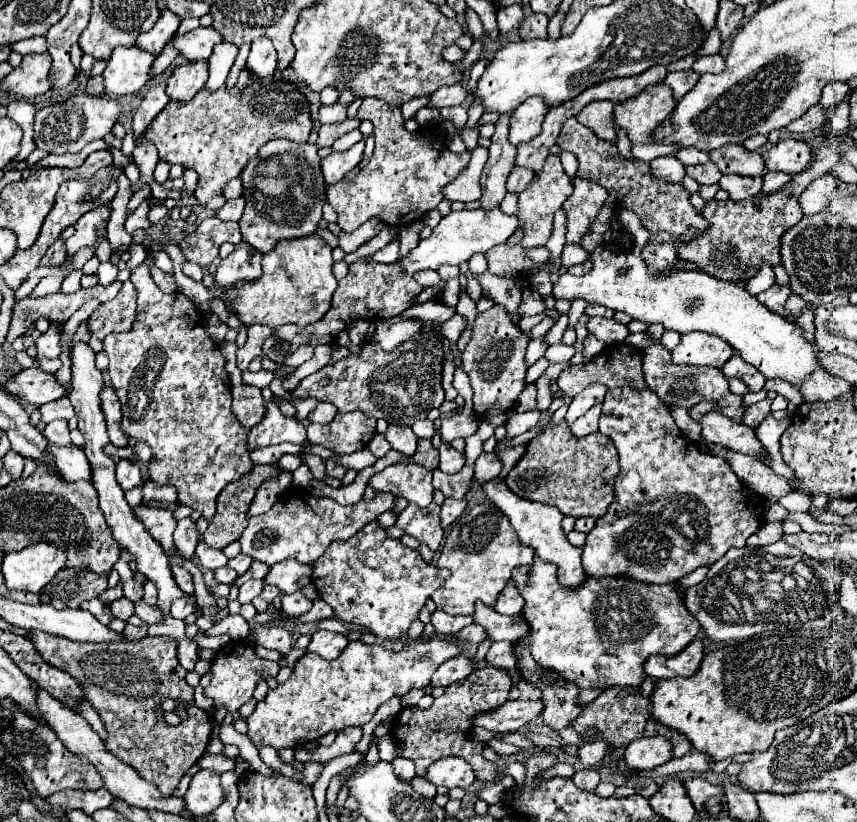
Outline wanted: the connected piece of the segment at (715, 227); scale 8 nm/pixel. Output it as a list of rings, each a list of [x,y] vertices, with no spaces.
[[[826,135],[822,145],[816,149],[812,167],[794,175],[790,183],[786,183],[780,191],[770,195],[758,195],[746,201],[706,201],[702,209],[702,217],[708,221],[708,229],[704,229],[698,237],[690,241],[678,243],[676,251],[684,261],[692,261],[698,265],[700,271],[722,279],[722,281],[736,281],[740,283],[748,269],[760,269],[764,263],[776,267],[782,263],[780,259],[780,243],[784,231],[794,227],[802,219],[802,209],[798,207],[800,193],[808,187],[810,181],[828,173],[840,161],[838,143],[832,135]]]

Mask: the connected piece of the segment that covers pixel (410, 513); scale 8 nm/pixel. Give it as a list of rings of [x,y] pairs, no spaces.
[[[408,503],[408,507],[398,513],[396,527],[400,527],[406,535],[412,535],[420,543],[428,545],[432,551],[440,547],[444,537],[444,529],[440,523],[440,507],[436,503],[430,503],[424,509]]]

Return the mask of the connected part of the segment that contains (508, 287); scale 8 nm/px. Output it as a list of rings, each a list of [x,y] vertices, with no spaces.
[[[484,273],[478,277],[478,283],[482,285],[482,291],[486,297],[494,299],[498,305],[502,305],[508,315],[512,317],[512,321],[516,325],[520,325],[522,315],[518,313],[520,309],[520,301],[522,301],[522,283],[518,281],[506,281],[498,275],[492,273]]]

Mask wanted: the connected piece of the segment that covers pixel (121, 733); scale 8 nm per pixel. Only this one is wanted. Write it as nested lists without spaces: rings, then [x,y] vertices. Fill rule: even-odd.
[[[44,631],[28,633],[48,665],[66,671],[80,683],[84,699],[96,709],[108,731],[106,749],[126,765],[132,765],[142,779],[154,783],[162,795],[170,795],[184,773],[202,757],[212,729],[212,717],[192,703],[194,687],[184,681],[186,671],[176,659],[176,641],[146,635],[138,641],[74,643]],[[166,699],[188,701],[188,717],[178,727],[154,715],[154,707]]]

